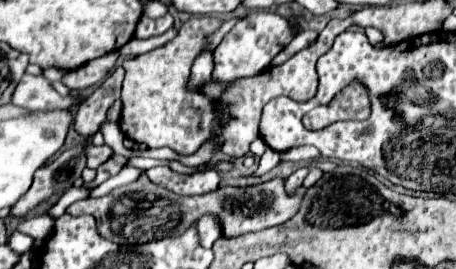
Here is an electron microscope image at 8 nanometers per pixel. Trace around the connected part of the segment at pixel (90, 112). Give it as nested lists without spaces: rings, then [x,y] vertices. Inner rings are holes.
[[[118,66],[110,72],[110,76],[80,104],[76,114],[76,132],[82,136],[96,134],[100,122],[106,120],[106,112],[116,98],[120,98],[124,80],[124,68]]]

